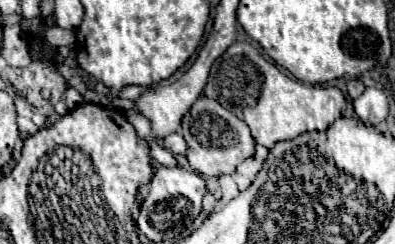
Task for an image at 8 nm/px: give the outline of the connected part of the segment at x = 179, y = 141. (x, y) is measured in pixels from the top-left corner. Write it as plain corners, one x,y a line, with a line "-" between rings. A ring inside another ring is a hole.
169,134
169,136
165,136
165,138
163,138
163,146
165,146
167,150
171,150
175,156
177,156
177,154
183,156
185,150
187,150
185,140
183,140
181,134

